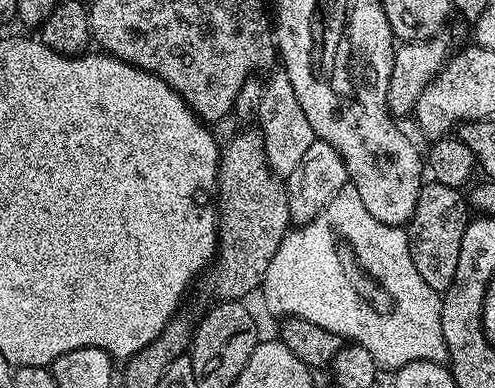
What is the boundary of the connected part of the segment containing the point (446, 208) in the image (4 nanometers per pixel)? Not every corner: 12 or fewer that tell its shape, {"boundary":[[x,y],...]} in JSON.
{"boundary":[[428,181],[406,227],[429,288],[453,284],[469,202]]}

